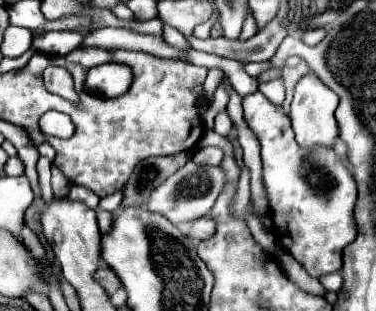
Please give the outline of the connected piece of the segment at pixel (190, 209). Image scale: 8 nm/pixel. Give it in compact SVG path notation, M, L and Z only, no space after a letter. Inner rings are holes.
M188 161L168 181L164 181L160 187L156 187L150 193L150 199L148 199L146 207L150 211L162 213L174 225L186 223L186 221L196 221L196 219L200 219L200 217L204 217L204 215L210 213L210 209L216 203L218 195L222 193L224 185L226 185L226 173L224 173L222 167L196 165L194 161Z

